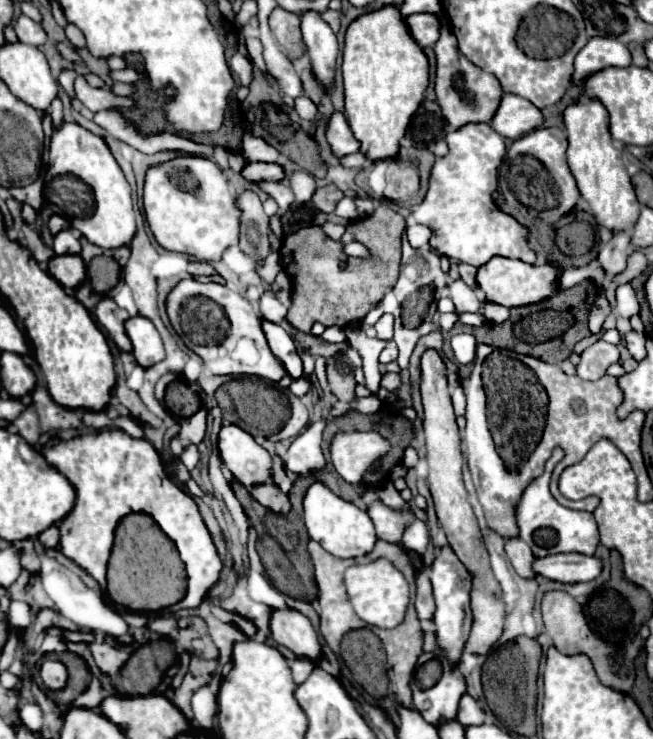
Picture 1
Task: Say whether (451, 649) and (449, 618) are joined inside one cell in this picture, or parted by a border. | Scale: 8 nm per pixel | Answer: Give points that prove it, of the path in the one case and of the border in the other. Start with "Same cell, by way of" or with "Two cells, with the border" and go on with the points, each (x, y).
Same cell, by way of (454, 632)

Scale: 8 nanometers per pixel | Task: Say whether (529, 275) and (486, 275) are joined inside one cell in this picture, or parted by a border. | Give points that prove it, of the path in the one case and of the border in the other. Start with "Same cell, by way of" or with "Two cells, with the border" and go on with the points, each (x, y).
Same cell, by way of (507, 278)

